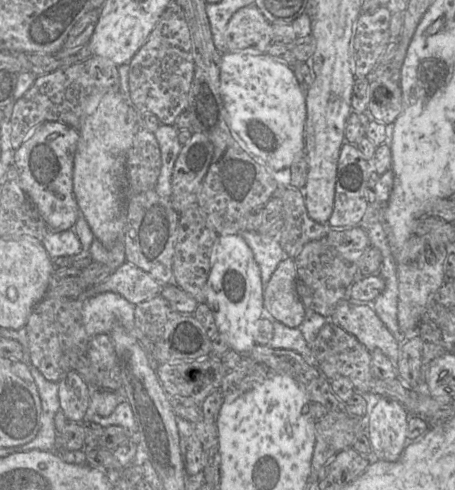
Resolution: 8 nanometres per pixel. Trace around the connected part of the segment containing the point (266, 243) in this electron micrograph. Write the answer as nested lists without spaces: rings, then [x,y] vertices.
[[[241,231],[240,234],[251,248],[257,262],[263,287],[268,284],[279,263],[289,258],[280,240],[263,236],[257,231]]]

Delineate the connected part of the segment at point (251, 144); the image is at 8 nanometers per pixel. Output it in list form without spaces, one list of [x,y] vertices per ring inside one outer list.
[[[225,52],[221,56],[220,87],[230,129],[243,140],[249,153],[259,163],[278,173],[304,156],[306,96],[299,87],[293,67],[275,61],[267,53]]]

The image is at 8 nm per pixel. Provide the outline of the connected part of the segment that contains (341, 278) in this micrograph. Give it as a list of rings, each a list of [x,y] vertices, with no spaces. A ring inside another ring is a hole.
[[[360,226],[331,230],[325,237],[305,244],[294,260],[297,293],[306,309],[330,318],[340,302],[350,299],[352,285],[360,277],[364,277],[358,274],[358,260],[368,247],[368,235]]]

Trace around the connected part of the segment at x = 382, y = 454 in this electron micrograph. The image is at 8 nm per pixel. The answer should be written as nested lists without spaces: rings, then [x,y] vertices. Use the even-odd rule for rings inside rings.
[[[379,396],[371,403],[366,434],[378,460],[395,462],[406,447],[411,415],[398,401]]]

